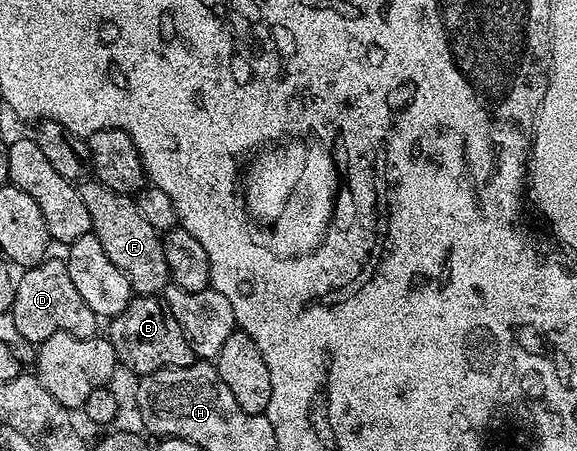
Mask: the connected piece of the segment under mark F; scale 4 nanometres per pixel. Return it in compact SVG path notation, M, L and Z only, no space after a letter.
M96 178L80 181L79 191L83 198L83 206L87 206L87 214L91 214L91 231L97 235L103 250L107 250L107 258L123 270L134 293L139 296L156 296L170 287L171 281L167 270L167 258L163 254L162 233L156 232L139 214L139 206L132 195L116 192Z

